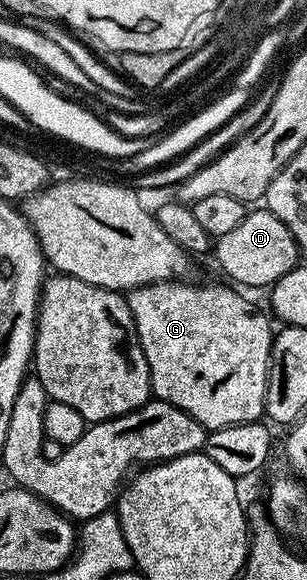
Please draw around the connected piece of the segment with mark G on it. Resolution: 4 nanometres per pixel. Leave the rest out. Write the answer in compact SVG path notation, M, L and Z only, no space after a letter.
M190 280L153 282L129 291L130 311L148 360L153 397L188 412L207 431L259 421L266 413L270 349L275 336L275 331L270 330L271 319L266 319L244 295L237 294L242 292L229 285L193 286L192 283Z

